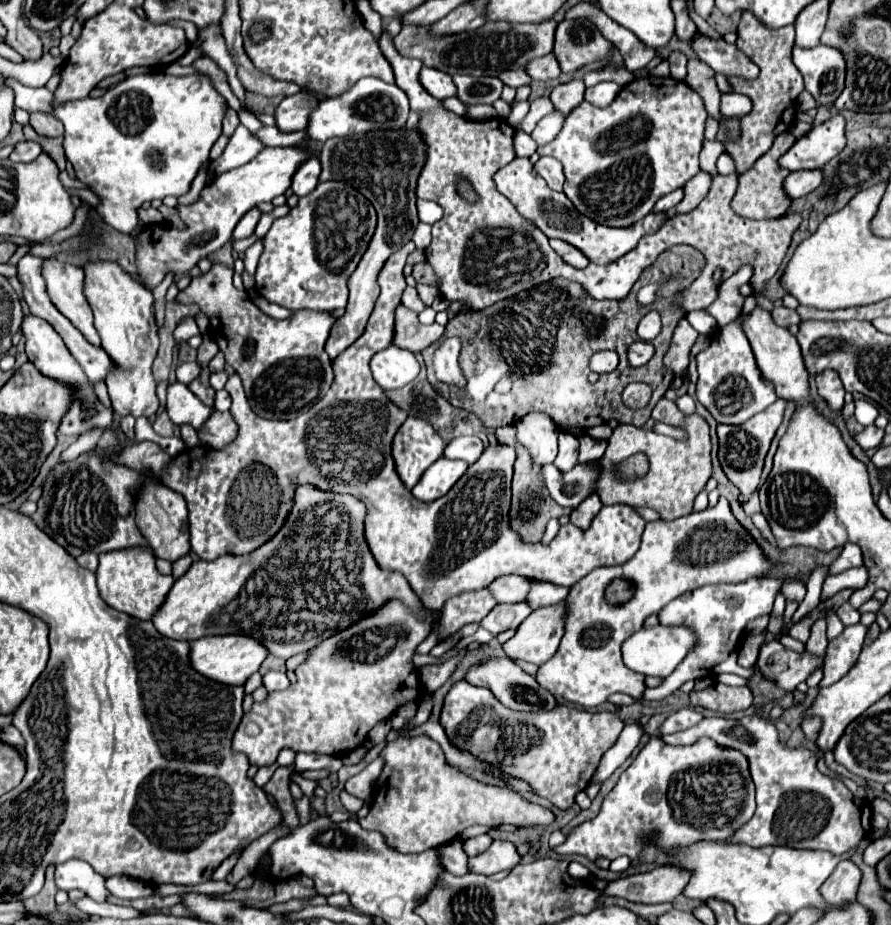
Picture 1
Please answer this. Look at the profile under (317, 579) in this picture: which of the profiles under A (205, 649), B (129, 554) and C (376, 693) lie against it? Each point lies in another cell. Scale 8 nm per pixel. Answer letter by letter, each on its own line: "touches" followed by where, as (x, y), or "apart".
A: touches (235, 633)
B: touches (164, 601)
C: touches (366, 615)

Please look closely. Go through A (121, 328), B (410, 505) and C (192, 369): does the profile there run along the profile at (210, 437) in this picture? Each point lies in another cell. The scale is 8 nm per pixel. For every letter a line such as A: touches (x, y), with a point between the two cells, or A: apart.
A: apart
B: touches (236, 435)
C: apart

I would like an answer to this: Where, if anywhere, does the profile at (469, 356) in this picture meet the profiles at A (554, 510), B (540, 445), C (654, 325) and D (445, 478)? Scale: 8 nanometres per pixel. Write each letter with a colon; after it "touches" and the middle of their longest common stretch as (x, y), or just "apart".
A: touches (503, 425)
B: touches (540, 412)
C: touches (641, 320)
D: apart

